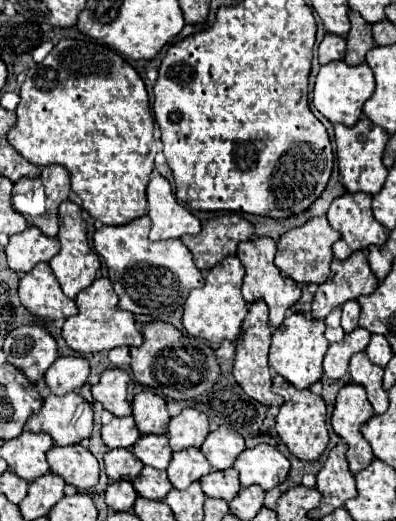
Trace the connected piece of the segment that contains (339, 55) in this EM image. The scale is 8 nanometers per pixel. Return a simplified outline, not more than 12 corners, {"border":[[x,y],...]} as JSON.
{"border":[[325,34],[319,44],[319,62],[345,58],[345,38]]}

